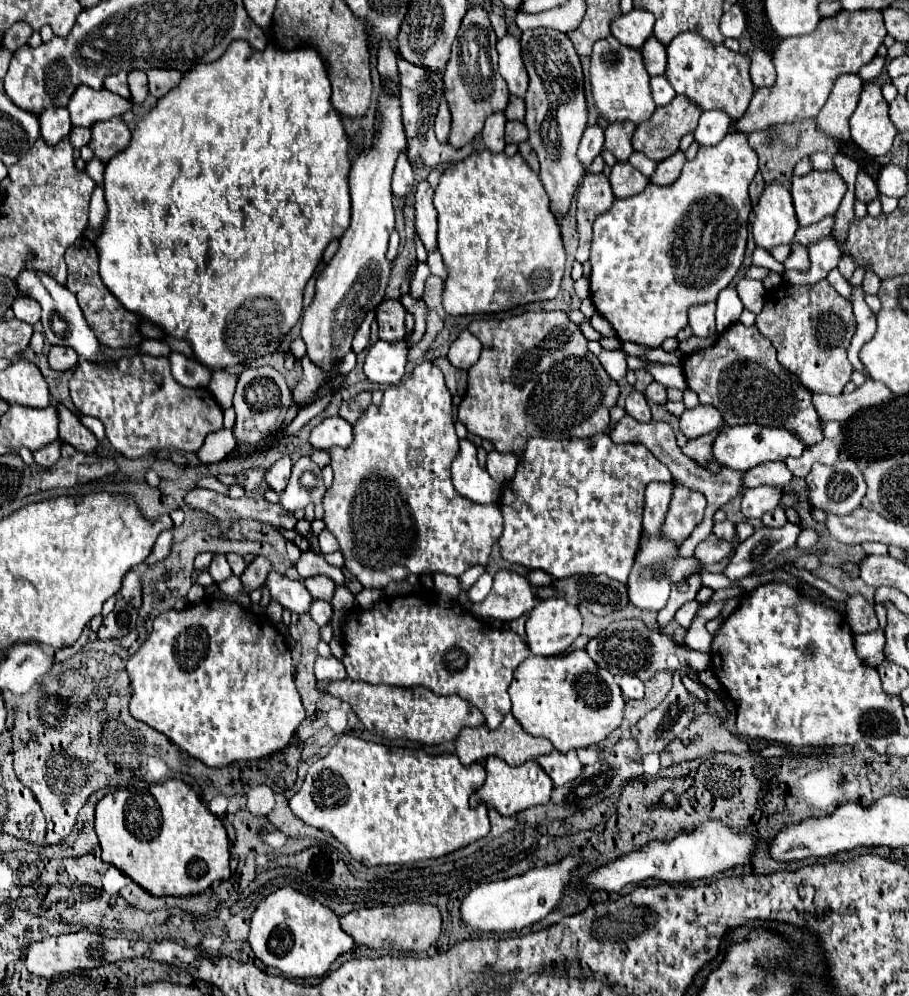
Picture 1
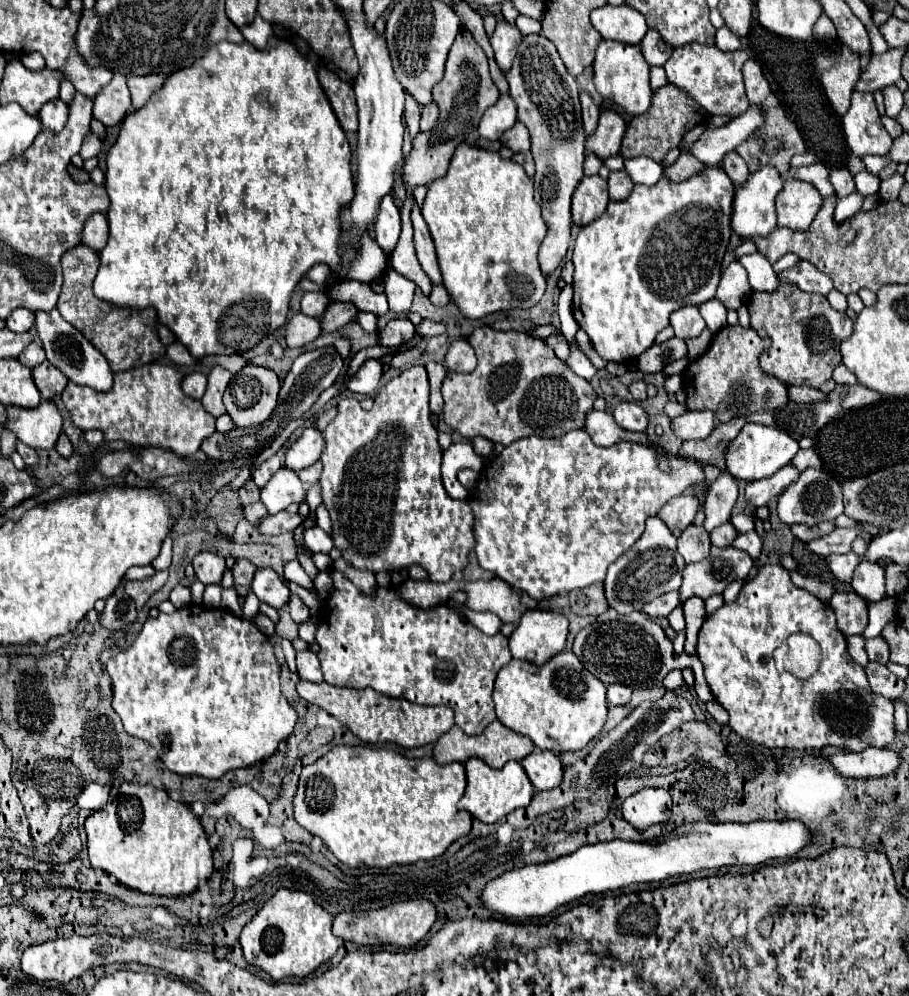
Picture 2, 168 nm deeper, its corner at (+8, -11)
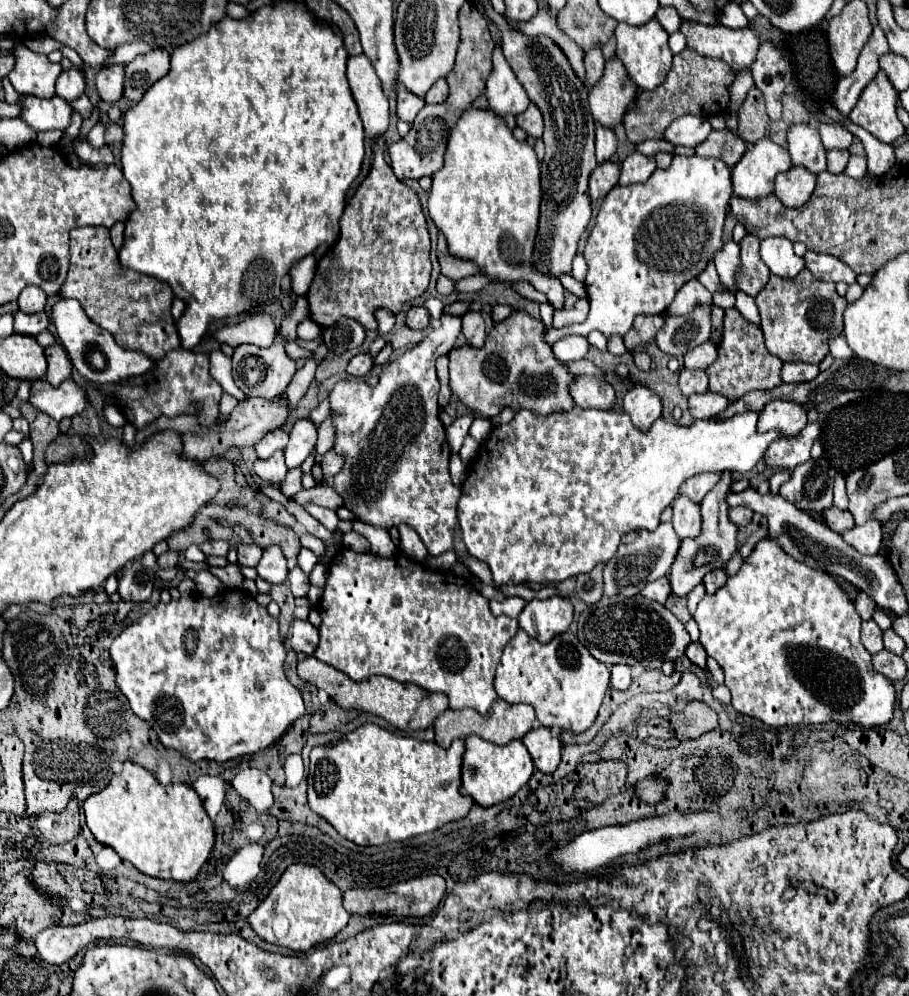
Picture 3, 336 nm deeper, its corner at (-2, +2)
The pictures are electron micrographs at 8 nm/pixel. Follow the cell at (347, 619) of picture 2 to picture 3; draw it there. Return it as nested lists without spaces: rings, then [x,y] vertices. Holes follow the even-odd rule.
[[[338,547],[332,557],[328,585],[316,611],[322,623],[318,627],[320,645],[314,657],[322,663],[346,673],[354,681],[360,681],[360,677],[386,675],[402,683],[414,683],[426,691],[448,695],[448,709],[472,707],[482,715],[488,713],[498,699],[494,691],[494,671],[504,645],[518,631],[516,619],[492,615],[488,599],[484,599],[470,581],[456,577],[452,571],[432,571],[400,553],[384,559],[374,553],[356,553],[348,547]]]

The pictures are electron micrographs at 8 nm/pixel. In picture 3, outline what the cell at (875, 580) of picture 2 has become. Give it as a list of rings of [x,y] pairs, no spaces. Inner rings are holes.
[[[868,519],[864,525],[854,525],[842,533],[844,541],[864,555],[876,555],[882,545],[882,529],[876,519]]]

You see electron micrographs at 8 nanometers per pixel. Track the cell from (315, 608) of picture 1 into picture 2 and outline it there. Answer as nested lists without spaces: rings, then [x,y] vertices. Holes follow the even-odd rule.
[[[292,594],[292,598],[290,598],[290,602],[288,602],[288,612],[290,612],[290,616],[292,616],[292,620],[294,620],[296,624],[302,624],[302,622],[308,622],[308,620],[310,620],[310,610],[308,610],[308,606],[306,606],[298,596],[294,596],[294,594]]]

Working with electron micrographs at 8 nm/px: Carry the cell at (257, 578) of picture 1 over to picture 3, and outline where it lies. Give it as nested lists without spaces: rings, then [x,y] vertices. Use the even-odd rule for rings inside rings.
[[[242,545],[236,549],[236,553],[238,553],[238,563],[246,567],[256,567],[262,557],[262,549],[258,545]]]

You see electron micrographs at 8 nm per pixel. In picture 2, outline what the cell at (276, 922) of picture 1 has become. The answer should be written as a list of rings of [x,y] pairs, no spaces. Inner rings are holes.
[[[280,888],[244,926],[240,944],[250,966],[264,970],[272,980],[282,980],[288,976],[310,976],[320,964],[328,962],[344,942],[332,934],[330,914],[314,904],[308,894]]]

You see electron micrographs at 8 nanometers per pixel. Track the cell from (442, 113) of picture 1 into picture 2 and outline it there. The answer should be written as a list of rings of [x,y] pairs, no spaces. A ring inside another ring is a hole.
[[[434,102],[426,104],[422,108],[422,120],[420,120],[420,130],[426,132],[426,130],[432,130],[438,122],[438,106]]]

